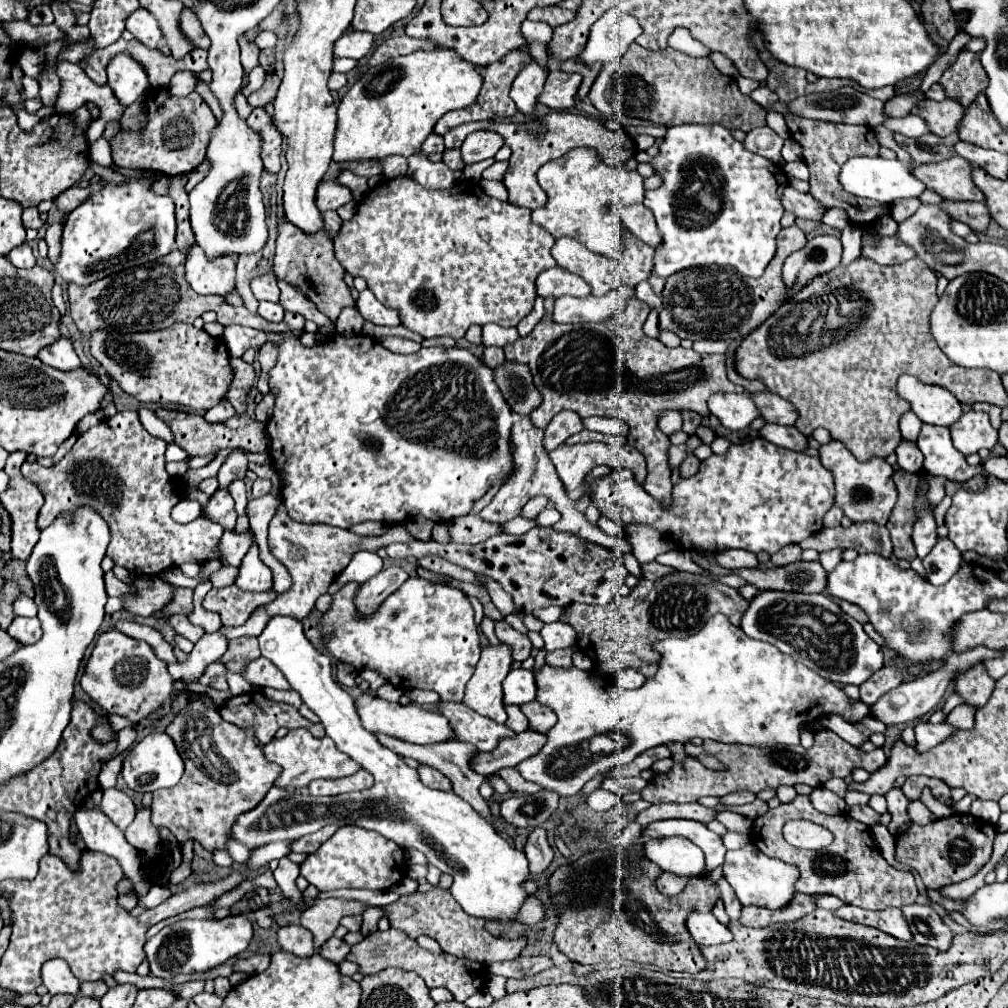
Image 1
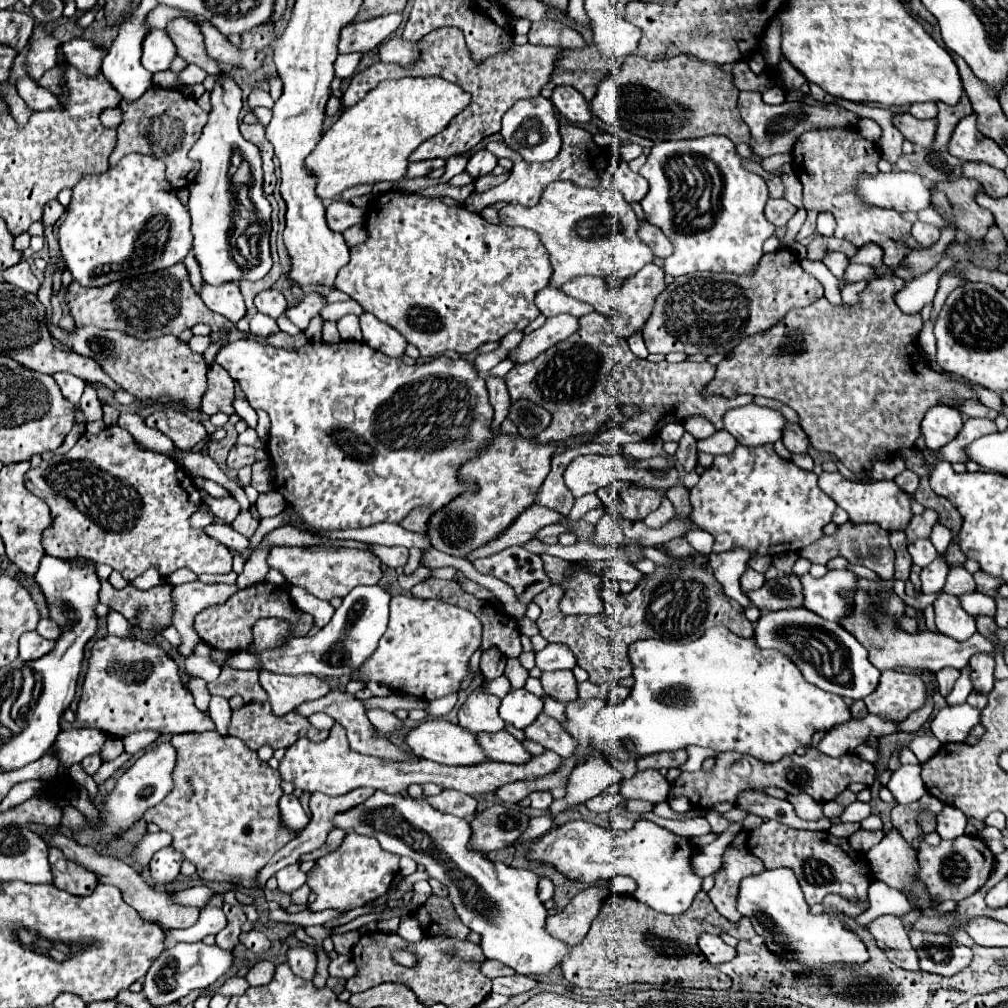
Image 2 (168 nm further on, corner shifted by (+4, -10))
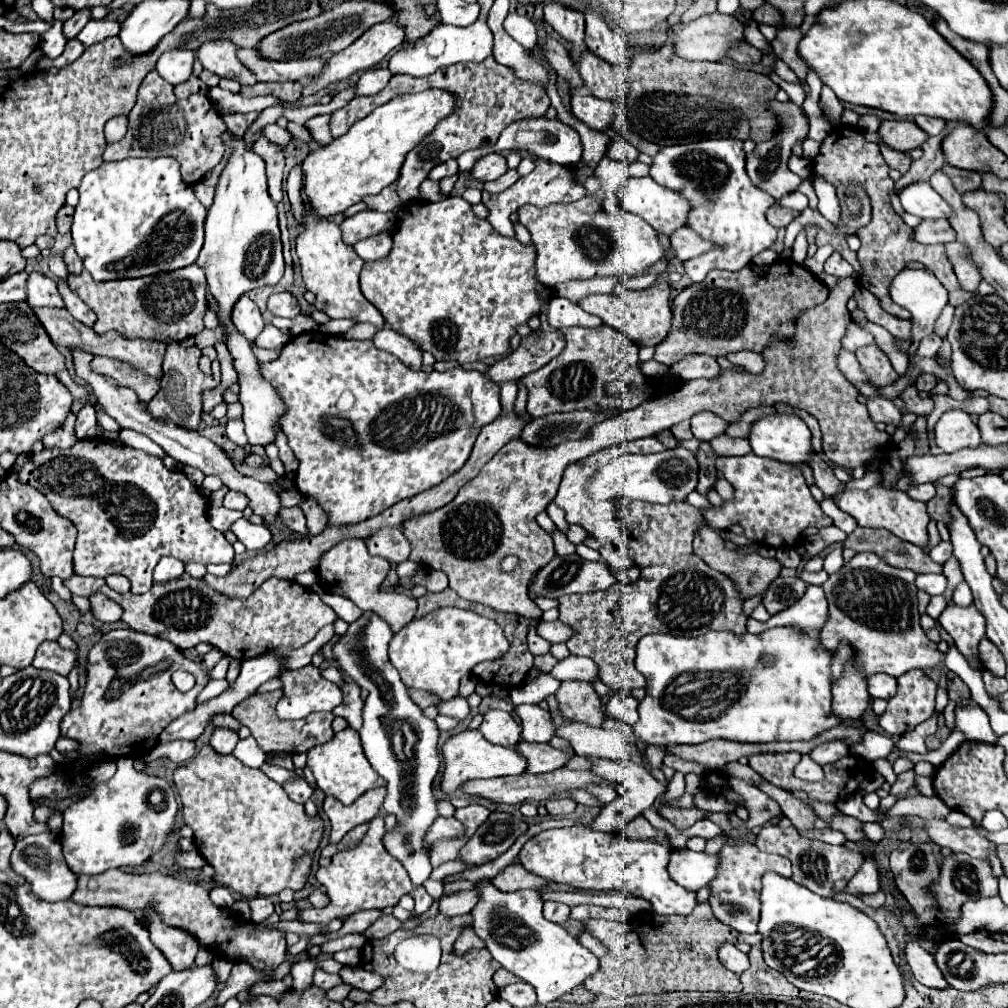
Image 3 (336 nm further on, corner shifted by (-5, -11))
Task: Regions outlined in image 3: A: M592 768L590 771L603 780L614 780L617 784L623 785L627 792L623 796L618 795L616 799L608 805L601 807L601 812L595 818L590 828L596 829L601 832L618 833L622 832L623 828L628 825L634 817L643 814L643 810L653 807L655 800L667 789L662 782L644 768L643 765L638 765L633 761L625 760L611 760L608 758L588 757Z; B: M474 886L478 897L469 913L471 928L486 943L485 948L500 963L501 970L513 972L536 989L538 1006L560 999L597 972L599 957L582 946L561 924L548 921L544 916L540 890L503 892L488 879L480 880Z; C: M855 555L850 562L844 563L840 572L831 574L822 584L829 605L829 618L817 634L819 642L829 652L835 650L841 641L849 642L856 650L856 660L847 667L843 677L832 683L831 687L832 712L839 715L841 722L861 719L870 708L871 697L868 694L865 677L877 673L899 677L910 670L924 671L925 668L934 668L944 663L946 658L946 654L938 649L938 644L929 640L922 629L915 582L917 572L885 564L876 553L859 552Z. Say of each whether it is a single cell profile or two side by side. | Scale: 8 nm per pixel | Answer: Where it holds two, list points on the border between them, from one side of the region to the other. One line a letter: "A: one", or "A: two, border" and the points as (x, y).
A: one
B: one
C: one

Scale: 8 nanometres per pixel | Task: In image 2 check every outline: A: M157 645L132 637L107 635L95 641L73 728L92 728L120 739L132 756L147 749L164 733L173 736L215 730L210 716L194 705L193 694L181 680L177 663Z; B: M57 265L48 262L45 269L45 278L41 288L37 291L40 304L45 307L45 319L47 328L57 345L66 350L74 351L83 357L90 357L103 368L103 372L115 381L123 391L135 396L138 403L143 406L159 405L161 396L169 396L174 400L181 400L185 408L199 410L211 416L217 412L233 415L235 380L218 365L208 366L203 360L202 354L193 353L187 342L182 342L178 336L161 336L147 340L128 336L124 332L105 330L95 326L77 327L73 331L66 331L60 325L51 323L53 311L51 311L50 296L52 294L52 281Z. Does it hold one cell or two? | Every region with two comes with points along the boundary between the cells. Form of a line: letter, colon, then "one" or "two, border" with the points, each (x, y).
A: two, border (163, 733), (157, 729), (143, 729), (128, 733), (122, 740)
B: two, border (209, 366), (206, 370), (206, 389), (199, 403), (200, 408)

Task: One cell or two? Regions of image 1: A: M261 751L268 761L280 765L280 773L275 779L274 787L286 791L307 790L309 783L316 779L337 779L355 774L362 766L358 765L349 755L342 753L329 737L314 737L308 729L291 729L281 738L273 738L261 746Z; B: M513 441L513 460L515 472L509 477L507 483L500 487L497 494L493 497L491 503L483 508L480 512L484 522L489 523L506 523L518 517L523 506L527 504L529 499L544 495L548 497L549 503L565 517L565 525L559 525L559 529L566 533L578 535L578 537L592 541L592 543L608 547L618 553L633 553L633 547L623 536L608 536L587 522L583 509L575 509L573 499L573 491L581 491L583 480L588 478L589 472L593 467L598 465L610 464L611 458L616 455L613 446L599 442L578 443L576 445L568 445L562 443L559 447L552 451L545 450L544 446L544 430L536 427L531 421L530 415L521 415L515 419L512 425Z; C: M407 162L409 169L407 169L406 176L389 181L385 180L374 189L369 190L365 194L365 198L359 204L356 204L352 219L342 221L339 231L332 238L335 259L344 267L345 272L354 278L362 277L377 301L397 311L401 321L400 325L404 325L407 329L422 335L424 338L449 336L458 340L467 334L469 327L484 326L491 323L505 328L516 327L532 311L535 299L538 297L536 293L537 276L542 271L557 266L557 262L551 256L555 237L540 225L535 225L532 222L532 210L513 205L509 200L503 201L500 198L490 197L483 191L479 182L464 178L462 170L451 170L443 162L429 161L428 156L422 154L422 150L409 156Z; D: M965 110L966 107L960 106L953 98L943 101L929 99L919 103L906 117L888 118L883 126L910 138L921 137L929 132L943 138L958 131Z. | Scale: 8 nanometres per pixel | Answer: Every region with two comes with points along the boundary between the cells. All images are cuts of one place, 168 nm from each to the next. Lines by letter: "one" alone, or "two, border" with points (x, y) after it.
A: one
B: two, border (548, 452), (547, 455), (554, 466), (558, 478), (565, 490), (571, 495)
C: two, border (406, 176), (410, 176), (427, 188), (436, 189), (448, 188), (461, 177), (463, 178)
D: two, border (911, 113), (918, 114), (927, 123), (930, 131)

